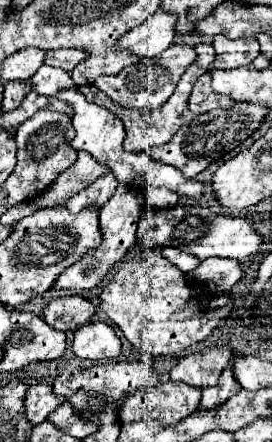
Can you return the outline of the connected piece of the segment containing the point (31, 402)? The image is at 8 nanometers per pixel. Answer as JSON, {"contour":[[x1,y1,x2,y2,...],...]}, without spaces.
{"contour":[[31,385,25,395,25,409,27,409,27,419,37,425,47,419,51,411,55,411,63,399,51,391,49,385]]}

